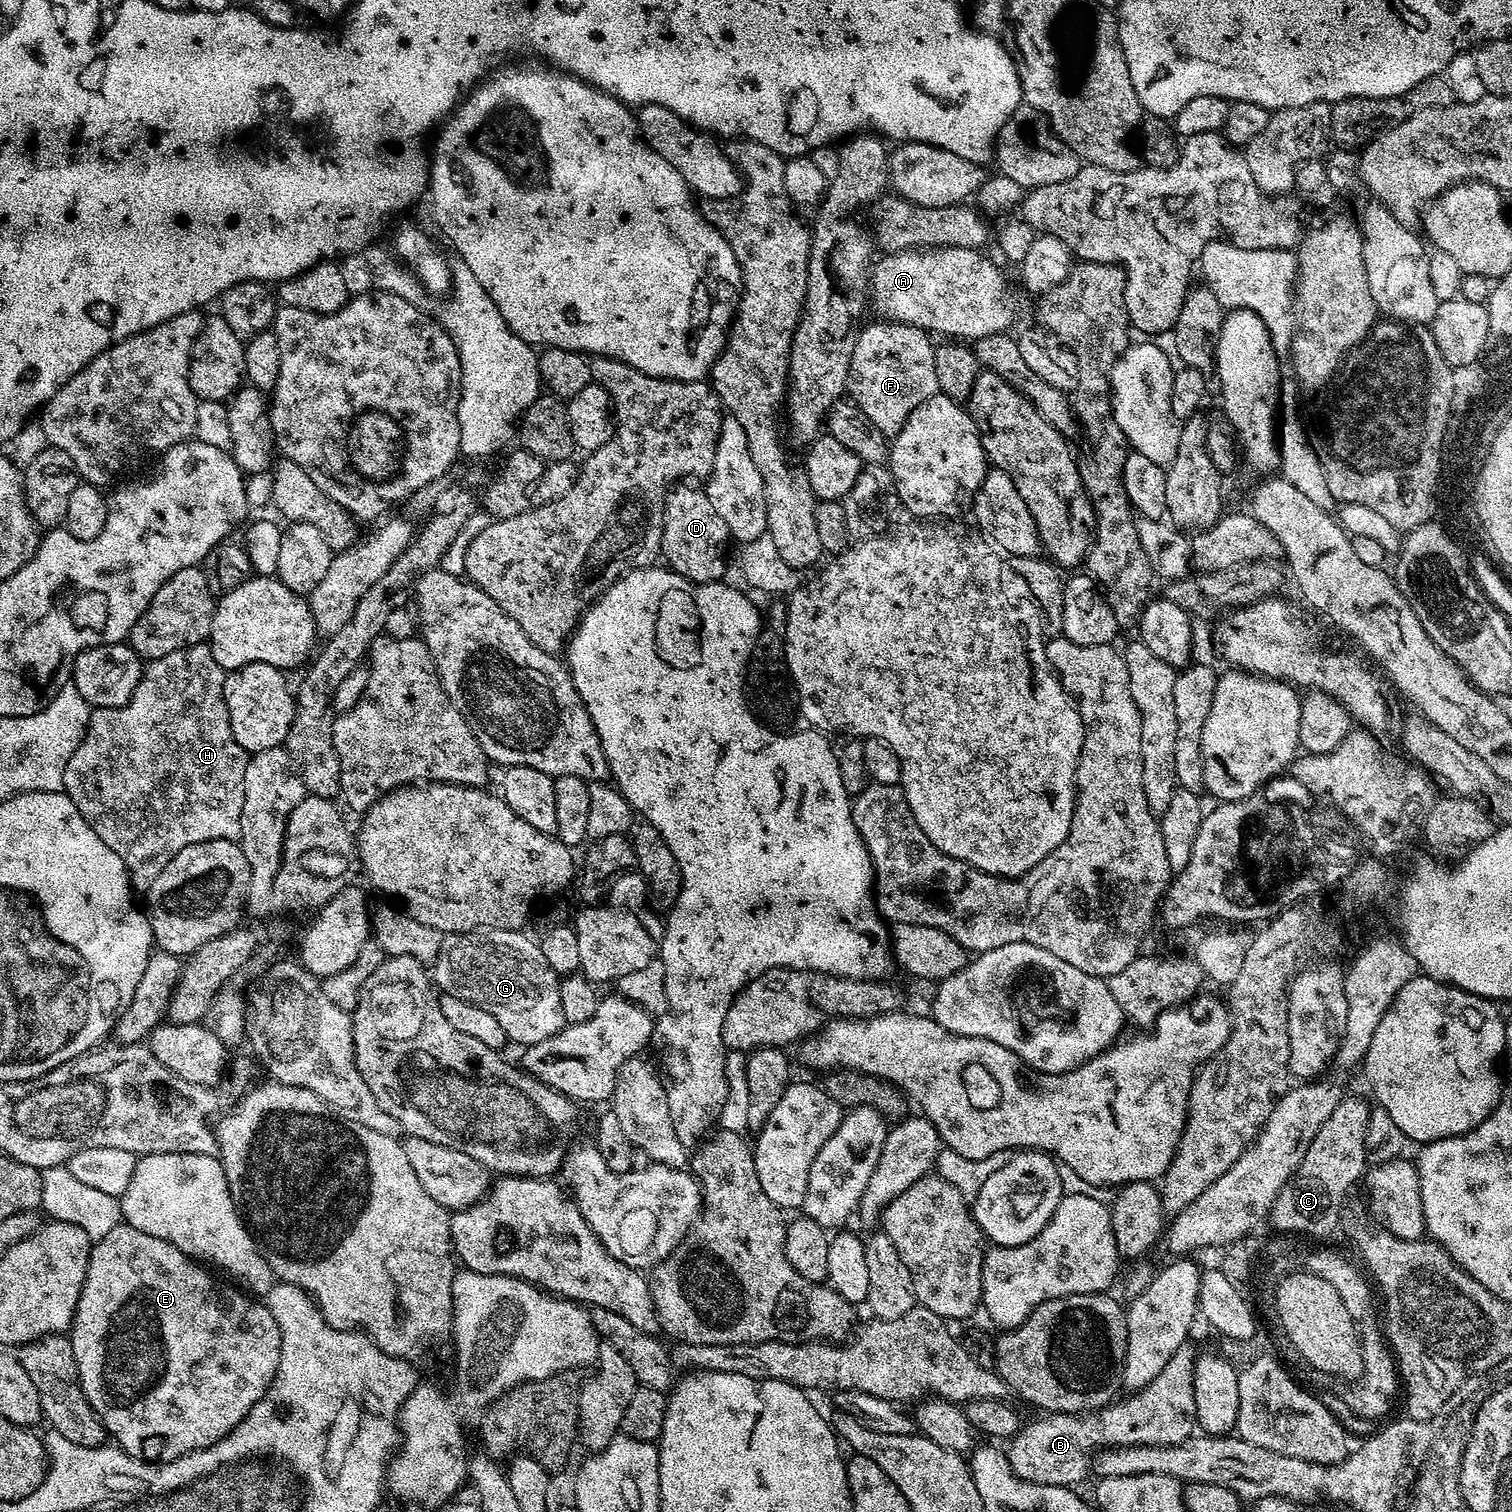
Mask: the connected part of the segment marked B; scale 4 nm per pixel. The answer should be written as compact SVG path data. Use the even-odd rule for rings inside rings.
M1191 1343L1184 1344L1162 1366L1162 1374L1154 1378L1144 1388L1135 1389L1129 1400L1121 1399L1113 1402L1099 1411L1085 1412L1083 1414L1069 1414L1057 1412L1044 1414L1033 1424L1025 1423L1020 1431L1012 1437L1007 1445L1008 1465L1014 1470L1018 1478L1035 1484L1049 1484L1050 1486L1062 1486L1072 1488L1080 1486L1084 1479L1090 1476L1090 1457L1094 1450L1103 1448L1125 1448L1126 1446L1174 1446L1178 1442L1186 1442L1197 1431L1196 1407L1194 1406L1194 1370L1196 1369L1197 1349L1192 1349Z

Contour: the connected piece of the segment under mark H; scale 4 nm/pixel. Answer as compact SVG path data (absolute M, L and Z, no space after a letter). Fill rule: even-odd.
M207 643L195 644L182 650L174 650L174 654L166 654L157 660L147 661L143 665L140 681L126 706L121 708L92 708L88 714L88 725L84 731L82 742L78 750L66 762L66 774L64 775L63 791L72 799L74 806L86 818L88 825L122 858L124 868L128 871L130 883L133 889L146 890L158 878L162 866L178 854L178 850L186 850L186 846L194 846L198 842L210 842L211 840L235 840L240 838L240 823L242 822L242 802L244 801L244 783L246 782L246 766L249 753L234 742L234 734L230 730L230 714L226 710L226 698L224 697L223 668L214 662L214 654Z

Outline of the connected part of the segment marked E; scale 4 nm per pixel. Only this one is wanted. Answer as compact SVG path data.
M123 1222L114 1226L114 1230L106 1234L106 1238L93 1243L82 1294L78 1298L78 1306L70 1329L74 1362L80 1375L80 1389L84 1391L84 1397L104 1423L105 1433L111 1439L113 1436L116 1439L113 1441L123 1448L124 1453L136 1460L169 1464L186 1454L214 1446L214 1442L233 1432L238 1422L246 1418L248 1411L268 1393L269 1386L274 1382L274 1374L278 1370L278 1358L282 1354L282 1334L278 1330L278 1322L274 1322L274 1314L270 1314L267 1303L260 1301L259 1304L256 1301L259 1299L245 1294L231 1283L219 1284L211 1274L213 1275L203 1263L178 1250L170 1242L154 1238L150 1234L142 1234L142 1230L134 1230L134 1226Z

